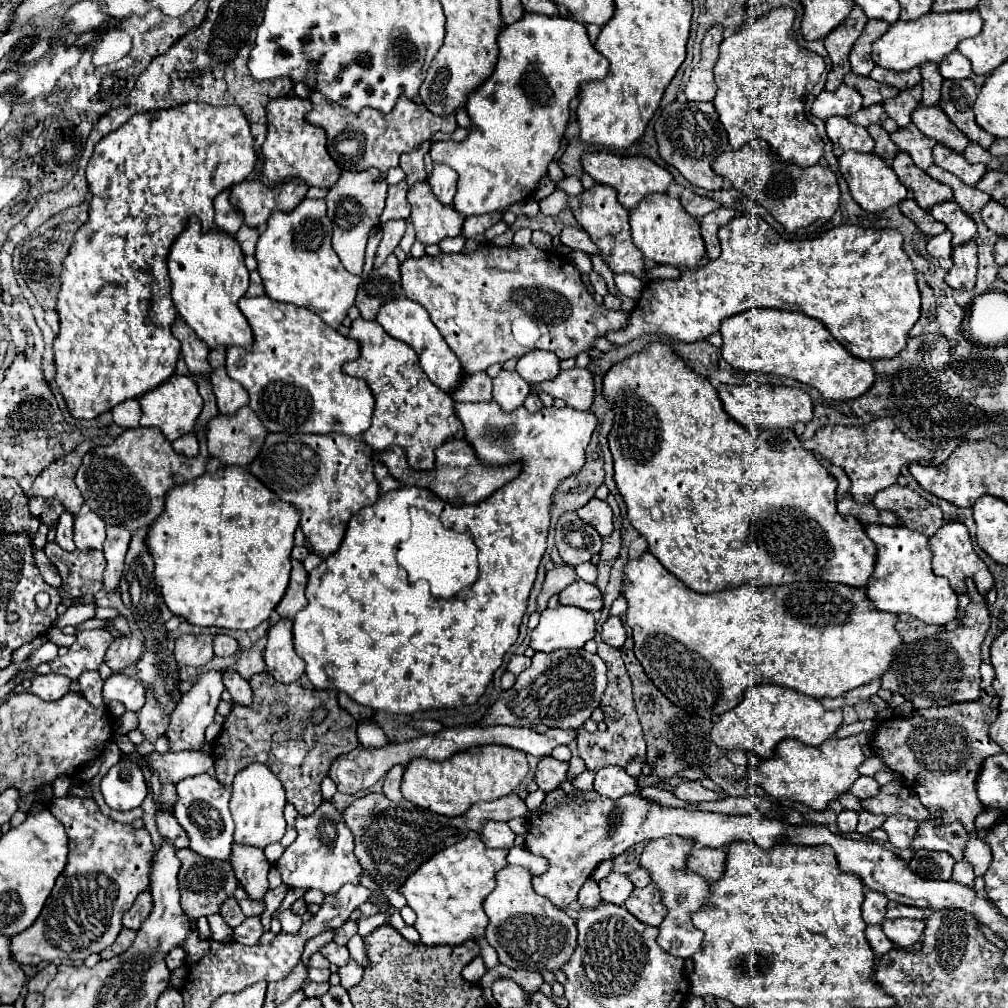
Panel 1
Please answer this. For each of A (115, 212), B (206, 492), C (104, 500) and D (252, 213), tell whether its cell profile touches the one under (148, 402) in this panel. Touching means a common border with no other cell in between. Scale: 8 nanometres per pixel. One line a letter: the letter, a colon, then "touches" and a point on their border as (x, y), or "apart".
A: touches (157, 386)
B: apart
C: touches (159, 429)
D: apart

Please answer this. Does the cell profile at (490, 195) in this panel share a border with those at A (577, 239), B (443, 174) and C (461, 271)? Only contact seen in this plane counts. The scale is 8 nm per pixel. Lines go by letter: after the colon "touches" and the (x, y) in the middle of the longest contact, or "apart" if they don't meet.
A: apart
B: touches (456, 179)
C: apart

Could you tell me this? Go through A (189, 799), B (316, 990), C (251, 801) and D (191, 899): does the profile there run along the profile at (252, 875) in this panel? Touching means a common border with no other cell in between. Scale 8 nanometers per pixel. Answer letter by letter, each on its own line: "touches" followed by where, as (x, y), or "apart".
A: touches (231, 852)
B: apart
C: touches (247, 845)
D: touches (233, 873)

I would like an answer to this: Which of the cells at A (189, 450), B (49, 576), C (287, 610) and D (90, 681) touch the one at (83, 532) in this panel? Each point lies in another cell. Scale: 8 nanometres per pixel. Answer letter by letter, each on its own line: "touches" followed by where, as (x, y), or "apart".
A: apart
B: apart
C: apart
D: apart

